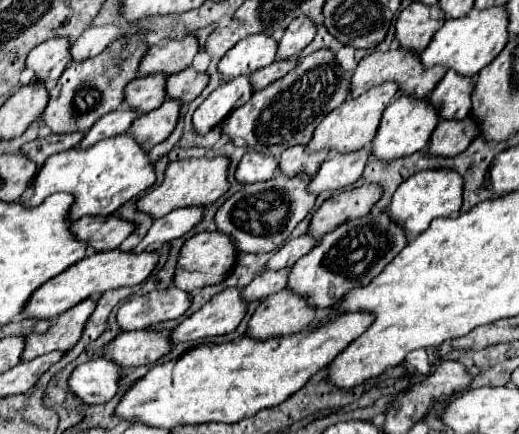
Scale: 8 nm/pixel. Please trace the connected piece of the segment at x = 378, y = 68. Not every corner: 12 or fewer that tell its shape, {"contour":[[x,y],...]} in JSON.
{"contour":[[407,49],[363,57],[351,77],[355,99],[393,81],[399,93],[427,97],[445,67],[423,69]]}

